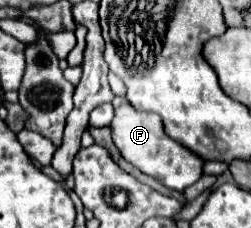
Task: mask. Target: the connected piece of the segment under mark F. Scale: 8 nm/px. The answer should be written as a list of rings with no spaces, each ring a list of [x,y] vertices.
[[[123,104],[123,106],[115,108],[115,116],[113,116],[109,128],[113,132],[113,142],[119,148],[119,152],[123,154],[123,158],[129,160],[133,166],[137,166],[141,172],[157,178],[167,188],[183,192],[185,188],[189,188],[203,176],[205,162],[199,156],[193,156],[193,152],[189,152],[189,148],[185,148],[183,144],[177,144],[173,138],[169,138],[165,134],[161,116],[157,116],[153,112],[151,114],[141,112],[137,108],[133,108],[131,104]]]

